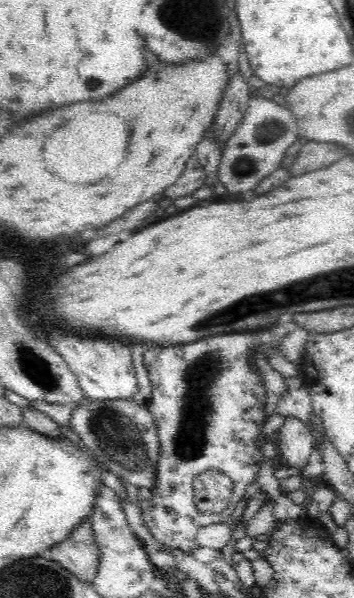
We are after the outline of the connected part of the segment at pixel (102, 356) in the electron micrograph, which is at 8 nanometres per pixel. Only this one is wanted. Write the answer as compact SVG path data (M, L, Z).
M63 329L49 331L49 343L67 362L88 401L133 400L138 393L137 377L131 363L131 349L107 339L83 339L67 335Z

